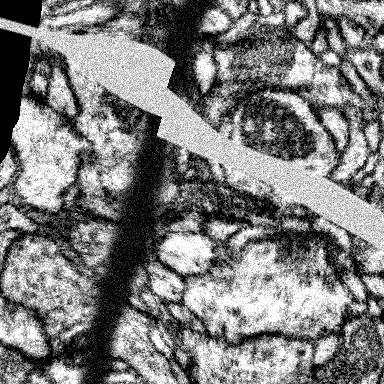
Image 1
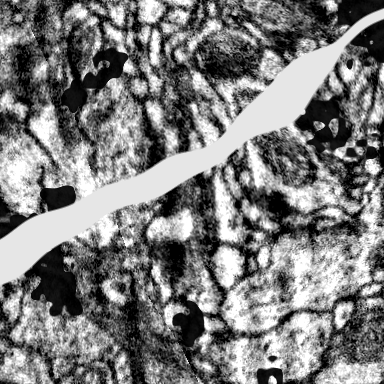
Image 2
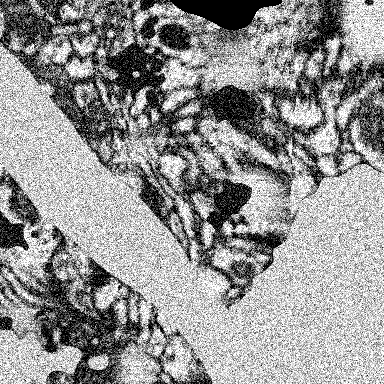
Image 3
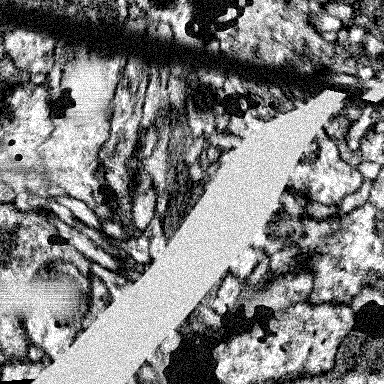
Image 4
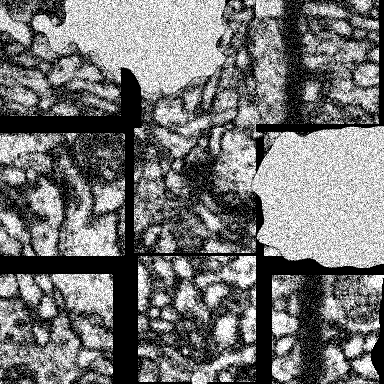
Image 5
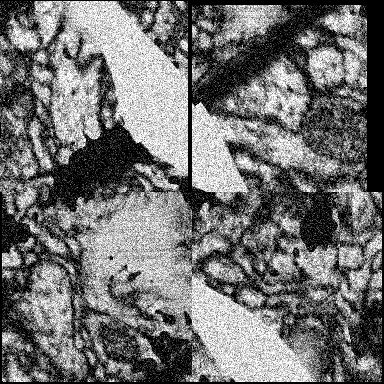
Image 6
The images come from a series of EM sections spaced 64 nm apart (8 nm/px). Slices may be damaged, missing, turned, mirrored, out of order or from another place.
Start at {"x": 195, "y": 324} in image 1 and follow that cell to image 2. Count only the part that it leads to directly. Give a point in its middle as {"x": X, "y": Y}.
{"x": 215, "y": 325}

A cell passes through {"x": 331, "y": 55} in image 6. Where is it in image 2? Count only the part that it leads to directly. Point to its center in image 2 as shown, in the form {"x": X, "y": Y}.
{"x": 344, "y": 311}

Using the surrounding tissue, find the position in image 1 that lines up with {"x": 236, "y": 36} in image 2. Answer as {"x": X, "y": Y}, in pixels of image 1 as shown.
{"x": 275, "y": 35}

